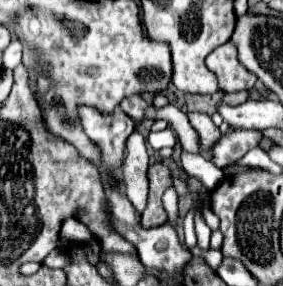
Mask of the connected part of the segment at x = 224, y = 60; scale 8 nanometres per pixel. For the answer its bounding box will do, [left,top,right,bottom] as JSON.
[205,41,257,92]

